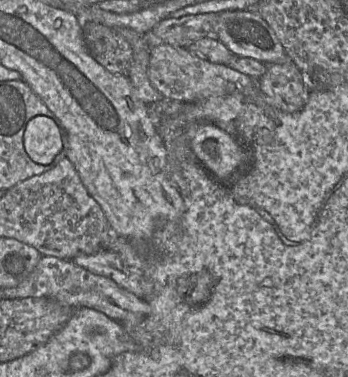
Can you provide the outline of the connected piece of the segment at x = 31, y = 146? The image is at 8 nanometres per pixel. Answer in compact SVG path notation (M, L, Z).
M40 115L27 123L24 147L35 163L50 165L61 152L62 146L62 131L54 119Z

